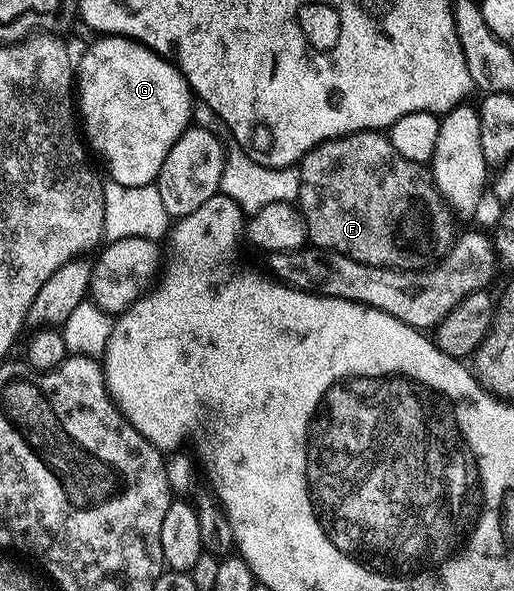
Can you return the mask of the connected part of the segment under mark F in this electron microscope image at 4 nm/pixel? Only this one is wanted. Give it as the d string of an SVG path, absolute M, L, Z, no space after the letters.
M356 131L350 135L341 135L338 139L324 139L317 147L313 147L304 155L299 164L301 184L296 202L299 204L301 216L305 219L305 228L309 234L308 242L312 246L321 248L322 251L334 251L340 255L351 257L363 265L375 265L376 267L393 267L396 271L424 271L432 267L438 259L442 259L453 247L455 230L453 222L455 216L449 210L441 194L437 192L437 186L433 184L433 172L426 164L407 161L403 153L395 153L388 134L381 131Z

